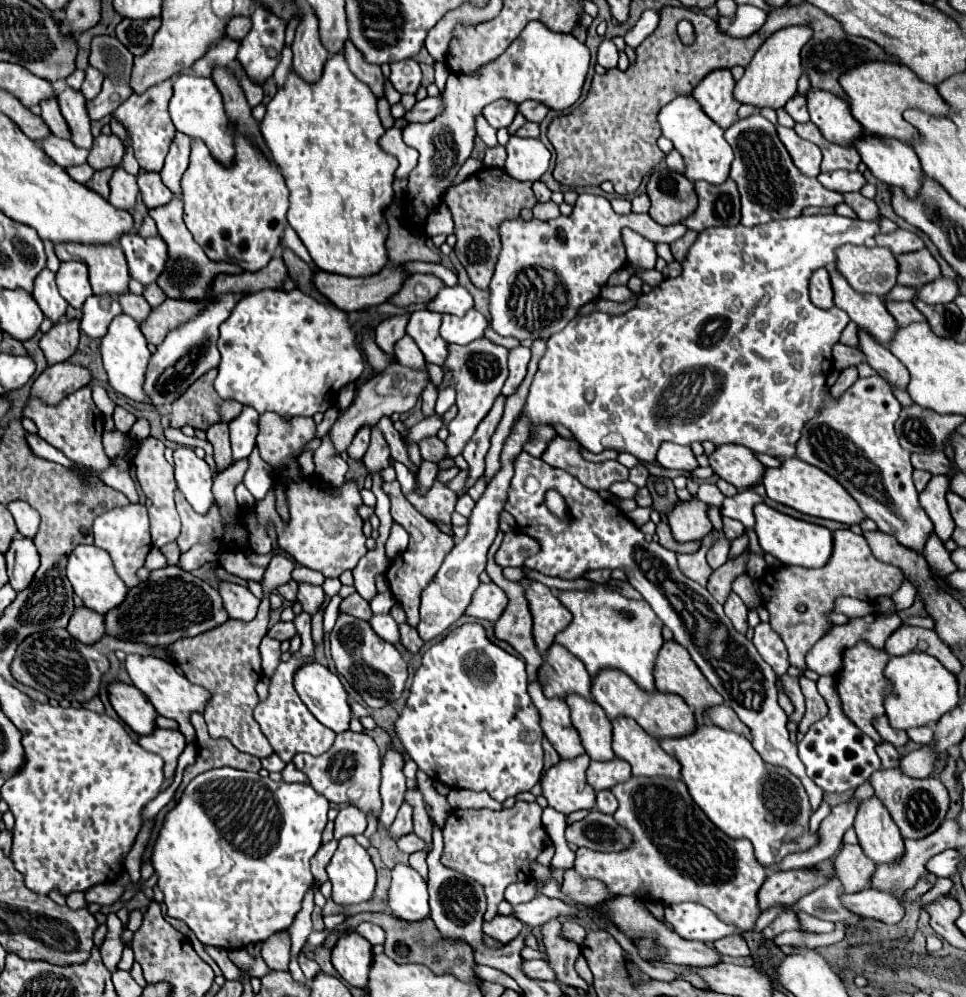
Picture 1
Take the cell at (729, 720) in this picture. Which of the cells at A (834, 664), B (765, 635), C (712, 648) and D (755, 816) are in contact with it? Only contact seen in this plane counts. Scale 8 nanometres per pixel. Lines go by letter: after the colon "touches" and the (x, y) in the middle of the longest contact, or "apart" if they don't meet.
A: apart
B: apart
C: touches (738, 718)
D: touches (727, 729)

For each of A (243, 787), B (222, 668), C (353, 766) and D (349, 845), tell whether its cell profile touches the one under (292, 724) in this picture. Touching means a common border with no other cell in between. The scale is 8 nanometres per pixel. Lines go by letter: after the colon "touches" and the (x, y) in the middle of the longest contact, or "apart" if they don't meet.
A: apart
B: touches (260, 729)
C: touches (315, 755)
D: apart

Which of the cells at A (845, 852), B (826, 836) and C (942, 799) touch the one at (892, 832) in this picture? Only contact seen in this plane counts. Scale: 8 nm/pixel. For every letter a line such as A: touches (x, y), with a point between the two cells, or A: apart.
A: touches (867, 854)
B: touches (856, 808)
C: touches (890, 815)

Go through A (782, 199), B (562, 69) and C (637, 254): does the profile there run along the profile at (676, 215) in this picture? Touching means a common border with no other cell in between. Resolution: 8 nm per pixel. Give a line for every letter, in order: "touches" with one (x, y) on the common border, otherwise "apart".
A: apart
B: apart
C: apart

